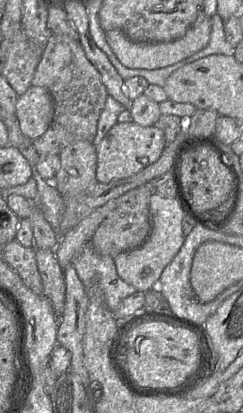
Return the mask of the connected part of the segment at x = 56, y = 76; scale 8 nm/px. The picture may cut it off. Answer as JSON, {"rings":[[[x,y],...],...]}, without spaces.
{"rings":[[[52,35],[31,85],[47,89],[54,105],[50,126],[43,135],[32,141],[38,155],[59,155],[66,146],[74,142],[93,141],[108,93],[98,70],[87,59],[80,41],[63,35]]]}

